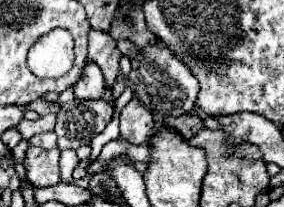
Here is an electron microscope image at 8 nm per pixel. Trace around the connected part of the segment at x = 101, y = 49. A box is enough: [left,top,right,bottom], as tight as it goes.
[88,30,122,90]

